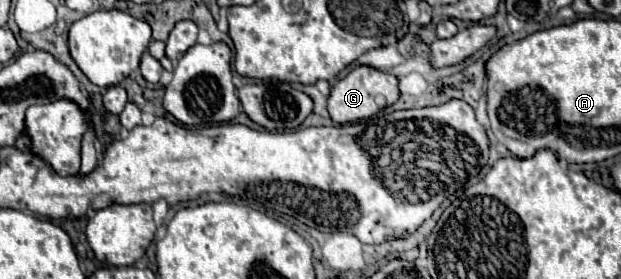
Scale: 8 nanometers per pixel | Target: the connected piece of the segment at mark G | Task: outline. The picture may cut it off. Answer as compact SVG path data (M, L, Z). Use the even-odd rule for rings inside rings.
M356 66L346 78L342 78L338 84L332 86L332 92L328 96L328 112L330 118L338 124L352 124L356 120L374 116L382 108L394 104L398 98L400 90L398 90L398 78L394 74L370 66Z

